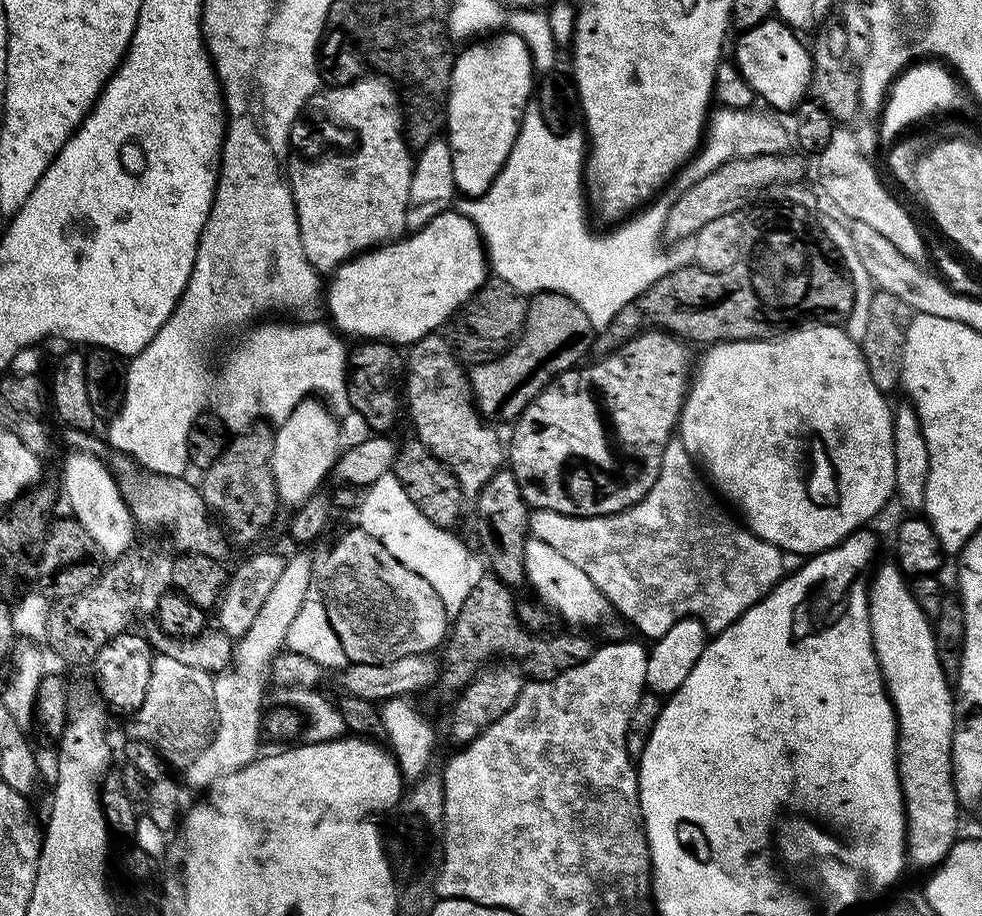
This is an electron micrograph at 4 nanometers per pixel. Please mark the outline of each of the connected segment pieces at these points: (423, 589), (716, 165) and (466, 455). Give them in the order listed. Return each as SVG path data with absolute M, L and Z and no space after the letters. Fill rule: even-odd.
M352 526L325 554L324 561L321 564L319 561L318 587L330 626L334 634L338 634L338 642L342 642L342 650L351 663L381 664L394 662L394 658L406 658L406 654L432 654L443 645L450 631L450 617L433 586L422 575L398 562L378 538L364 533L359 526Z
M717 107L711 113L706 125L706 135L696 153L679 173L681 185L689 186L722 167L726 162L738 160L741 156L771 156L785 151L790 144L790 136L776 120L763 116L757 110L737 110Z
M440 334L423 336L407 349L406 416L412 419L416 427L415 439L452 471L452 476L460 483L461 493L474 498L486 486L486 482L505 467L506 444L500 441L491 423L484 424L472 401L472 388L460 365L461 357L445 337L444 340Z

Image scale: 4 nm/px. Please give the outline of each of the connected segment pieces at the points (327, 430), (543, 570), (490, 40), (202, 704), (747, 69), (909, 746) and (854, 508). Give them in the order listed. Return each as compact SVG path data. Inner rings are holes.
M319 399L303 400L275 429L271 465L274 486L281 505L301 505L323 485L320 483L329 477L336 465L336 459L342 451L340 428L327 410L329 411Z
M529 535L524 547L524 575L527 583L532 583L537 598L542 603L549 604L568 624L596 628L614 616L612 603L602 595L598 586L594 586L594 582L590 582L590 578L586 578L586 574L582 574L574 562L570 562L570 558L558 554L554 546L549 546L533 535Z
M500 30L487 38L477 39L465 48L468 49L461 56L459 53L452 61L446 139L450 146L450 154L454 158L454 182L457 193L461 197L471 198L490 190L506 158L510 158L510 150L518 138L524 111L534 96L534 69L531 50L527 48L526 42L518 34L507 30Z
M153 655L150 666L150 682L146 685L146 696L137 712L133 712L128 724L128 736L141 740L164 757L165 765L185 770L206 750L212 739L216 722L214 708L213 673L194 670L185 666L178 658Z
M779 18L763 20L758 26L739 33L734 63L754 86L757 97L780 112L791 113L809 95L812 87L813 53L799 40L797 33Z
M895 563L882 564L875 569L868 585L868 621L872 631L872 645L884 679L884 689L888 691L892 708L896 712L900 781L908 810L908 859L913 865L916 863L920 868L932 870L948 857L948 852L956 843L956 827L960 824L962 811L952 781L952 732L958 723L954 692L938 662L930 618L920 609L918 602L914 602L912 589L904 573Z
M809 324L807 326L797 327L795 330L789 330L783 336L773 336L770 340L735 340L734 342L726 342L725 344L713 344L703 349L704 357L698 360L698 371L695 373L694 379L688 386L688 397L684 400L684 405L680 411L680 422L678 425L678 439L686 446L686 450L694 458L698 458L699 463L712 475L711 483L717 489L721 488L730 499L736 500L736 504L740 507L743 523L758 538L762 538L766 542L770 542L775 548L779 548L781 552L793 551L805 557L816 555L818 552L825 552L828 548L835 548L837 544L848 539L854 532L859 532L865 527L867 520L872 520L876 516L876 496L889 495L890 486L894 482L894 422L892 414L893 405L888 405L889 397L878 390L878 386L874 386L874 378L870 378L870 370L864 361L864 355L860 352L859 343L843 327L834 324Z

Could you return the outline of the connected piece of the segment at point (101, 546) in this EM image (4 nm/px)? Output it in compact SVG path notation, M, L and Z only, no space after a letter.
M78 450L69 453L62 466L62 478L60 477L64 499L66 498L71 510L69 513L90 535L98 552L100 550L108 560L120 559L133 547L132 536L136 524L120 491L119 481L109 465L107 468L100 460L102 458L99 455Z

